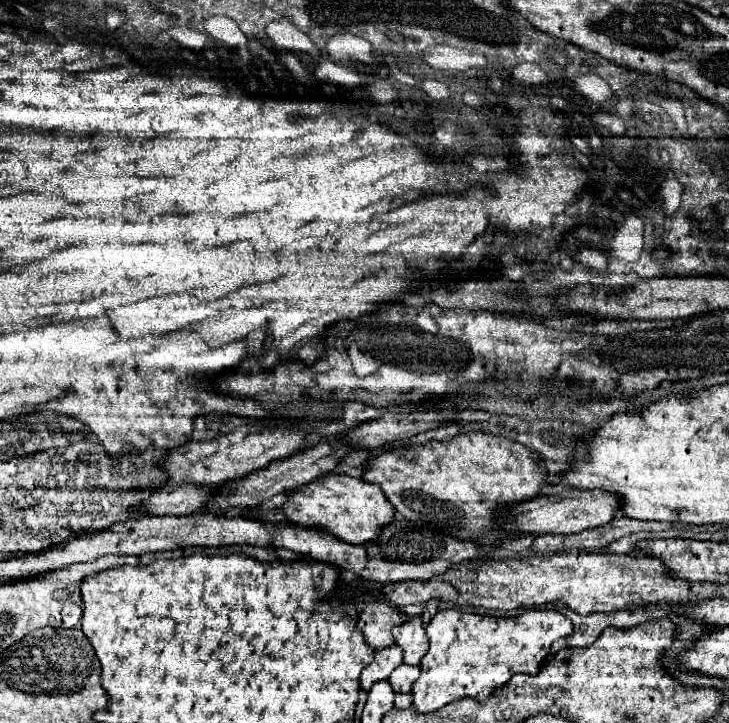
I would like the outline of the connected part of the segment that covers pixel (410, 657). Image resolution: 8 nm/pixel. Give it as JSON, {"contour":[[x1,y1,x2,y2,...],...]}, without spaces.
{"contour":[[420,615,394,627,392,635,394,635,396,645,400,645,404,651,404,663,418,665,422,661,422,657,428,653,430,643,428,643,428,635,424,631]]}

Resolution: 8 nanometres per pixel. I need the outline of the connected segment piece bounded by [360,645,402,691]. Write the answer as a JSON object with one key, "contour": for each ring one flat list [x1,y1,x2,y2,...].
{"contour":[[392,645,392,647,386,647,386,649,376,651,374,661,362,671,362,677,360,677,362,689,368,691,376,681,388,679,390,673,392,673,400,663,402,663,402,651,400,651,400,647]]}

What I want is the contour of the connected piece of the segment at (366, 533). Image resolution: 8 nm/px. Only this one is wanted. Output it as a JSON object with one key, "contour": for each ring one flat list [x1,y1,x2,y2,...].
{"contour":[[334,473,318,477,316,483,306,483,290,491,282,511,296,525,302,527,318,525,320,529,352,545,374,541,380,535,380,529,394,519,394,507,388,503,378,485,366,483,350,475,334,475]]}

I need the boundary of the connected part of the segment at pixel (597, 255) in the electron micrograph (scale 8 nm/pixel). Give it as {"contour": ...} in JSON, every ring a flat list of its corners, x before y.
{"contour":[[584,247,584,249,580,251,578,261,580,261,584,267,594,269,594,271,604,271,606,265,608,265,604,253,600,253,600,251,592,251,592,249,588,249,588,247]]}

